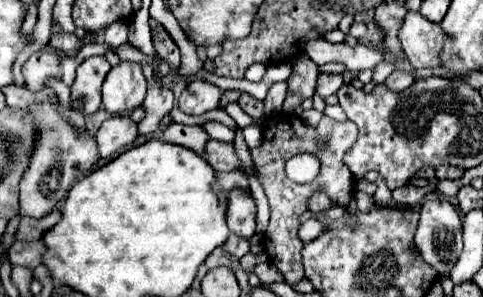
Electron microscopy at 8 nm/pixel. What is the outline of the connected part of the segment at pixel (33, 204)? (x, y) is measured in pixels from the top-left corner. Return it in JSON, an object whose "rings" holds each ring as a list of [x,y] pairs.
{"rings":[[[51,103],[31,105],[29,113],[35,117],[39,149],[31,153],[31,169],[27,169],[27,173],[23,175],[19,205],[21,215],[41,219],[67,197],[67,191],[73,187],[75,179],[83,177],[99,161],[99,153],[95,149],[95,137],[89,131],[77,135],[75,129],[59,117],[55,105]]]}

